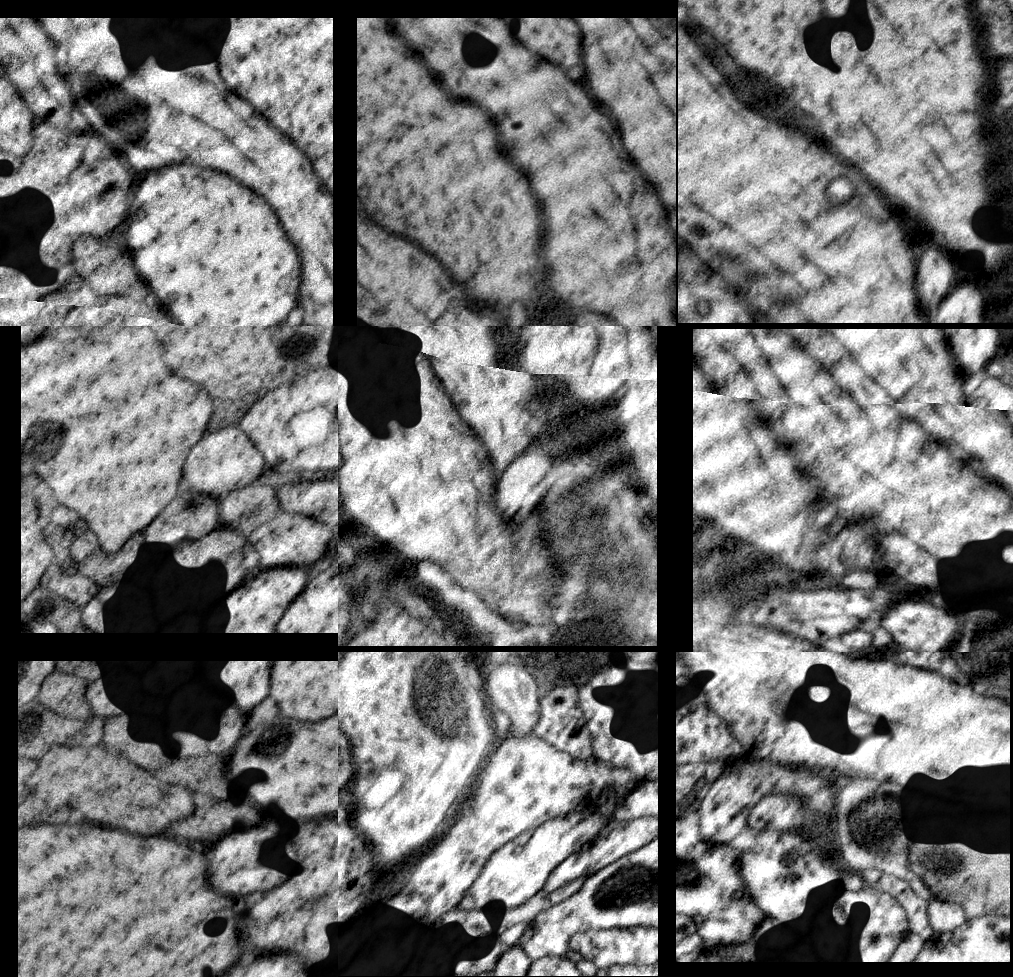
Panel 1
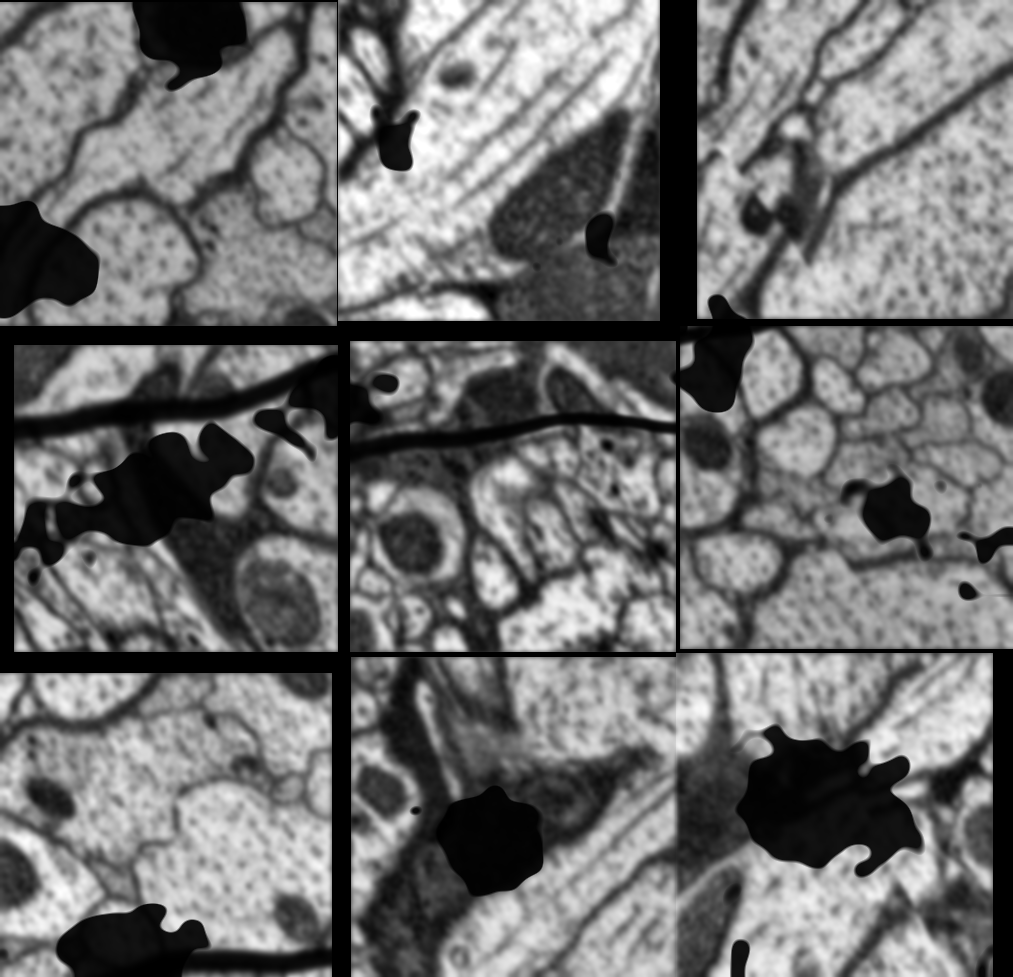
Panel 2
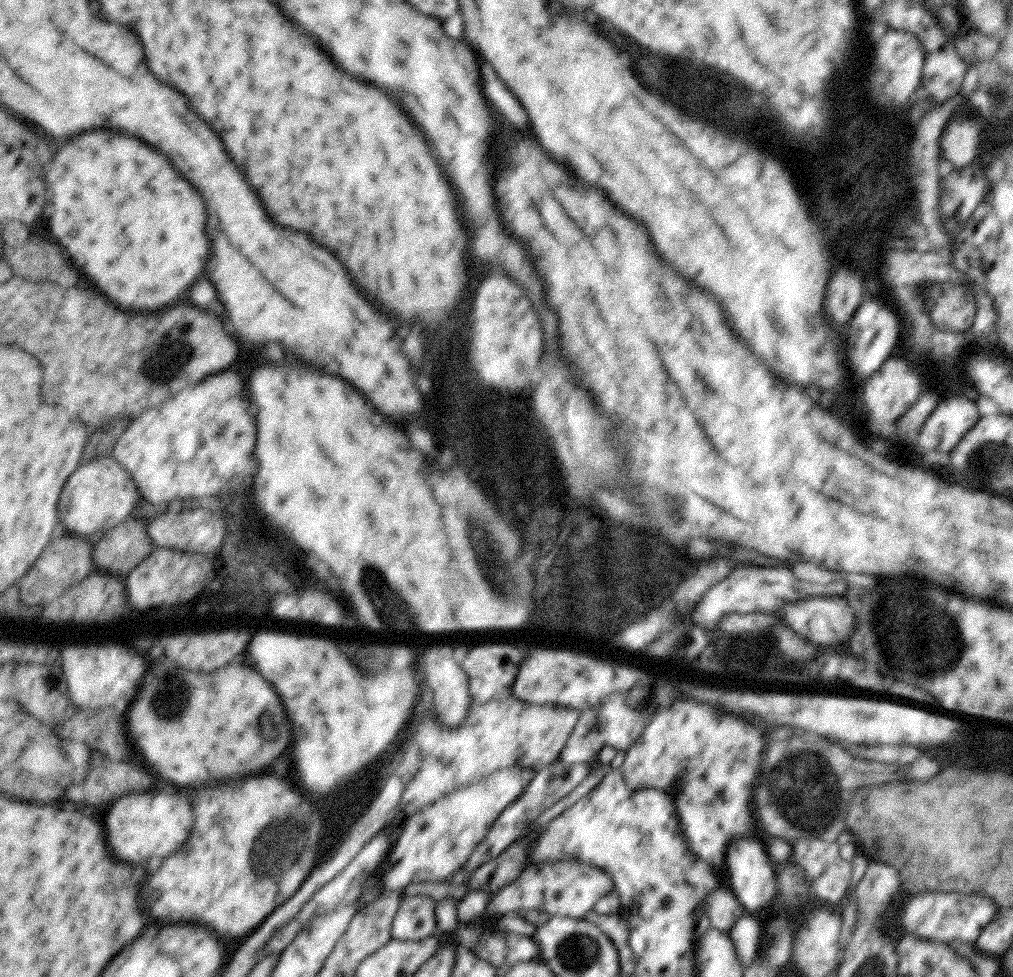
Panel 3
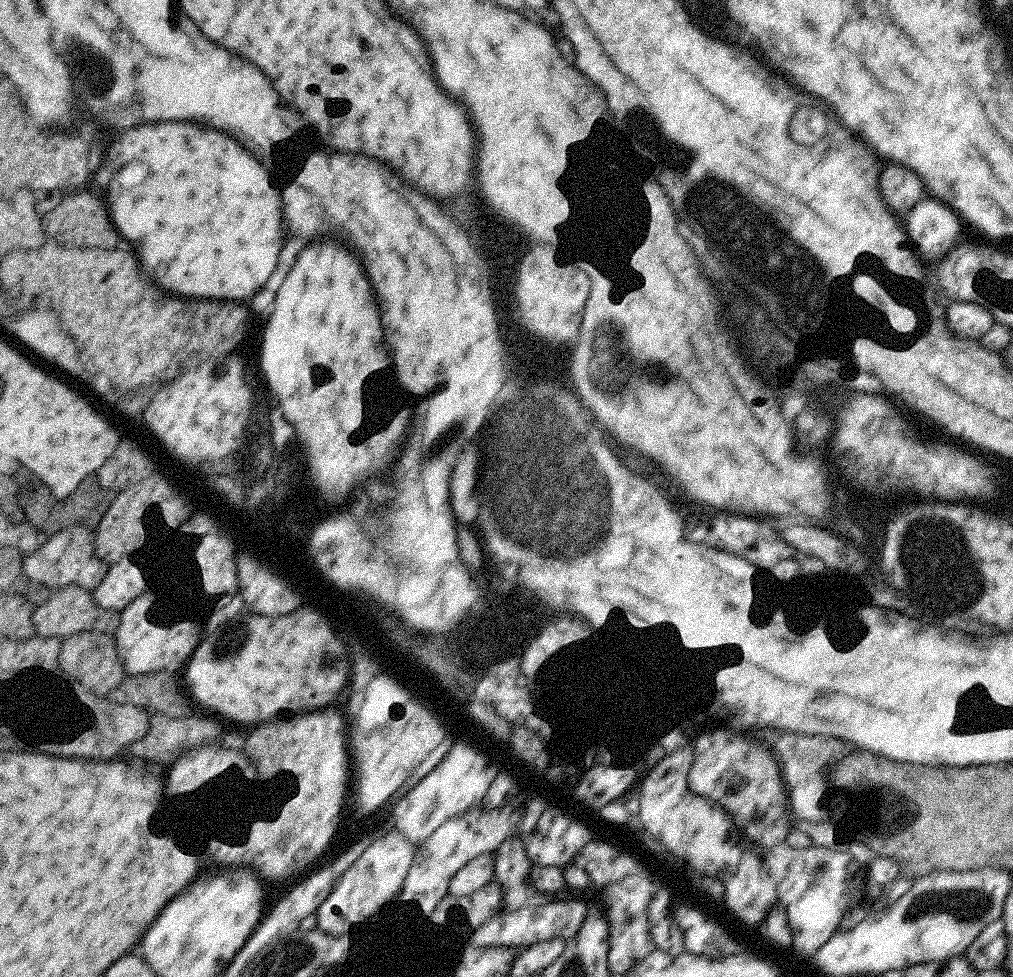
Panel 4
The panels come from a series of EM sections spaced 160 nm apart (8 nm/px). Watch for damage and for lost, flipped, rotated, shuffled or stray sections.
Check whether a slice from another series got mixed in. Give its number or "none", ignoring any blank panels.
none

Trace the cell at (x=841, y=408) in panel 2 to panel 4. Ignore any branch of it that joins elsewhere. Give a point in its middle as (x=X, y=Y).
(x=130, y=577)

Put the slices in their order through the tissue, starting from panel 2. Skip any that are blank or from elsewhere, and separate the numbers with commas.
2, 3, 1, 4

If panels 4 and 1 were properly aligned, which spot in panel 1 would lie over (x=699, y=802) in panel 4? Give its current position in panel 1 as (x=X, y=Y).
(x=751, y=837)

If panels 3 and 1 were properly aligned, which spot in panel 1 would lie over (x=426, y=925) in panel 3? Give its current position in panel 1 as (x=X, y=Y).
(x=491, y=961)

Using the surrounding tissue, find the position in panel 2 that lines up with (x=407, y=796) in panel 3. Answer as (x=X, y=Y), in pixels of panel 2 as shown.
(x=151, y=552)

